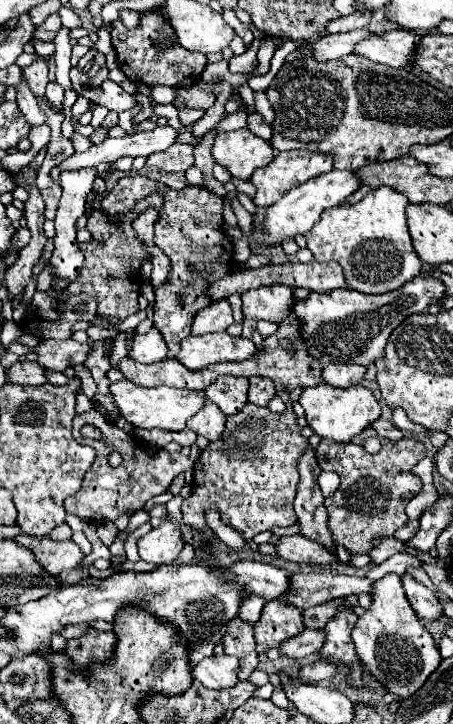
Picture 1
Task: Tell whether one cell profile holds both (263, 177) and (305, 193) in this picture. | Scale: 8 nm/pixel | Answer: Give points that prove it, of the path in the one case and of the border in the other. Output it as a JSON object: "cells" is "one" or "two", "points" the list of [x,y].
{"cells":"two","points":[[268,207],[281,200],[286,192],[289,192],[297,185],[314,179],[314,176],[331,172],[334,168]]}

